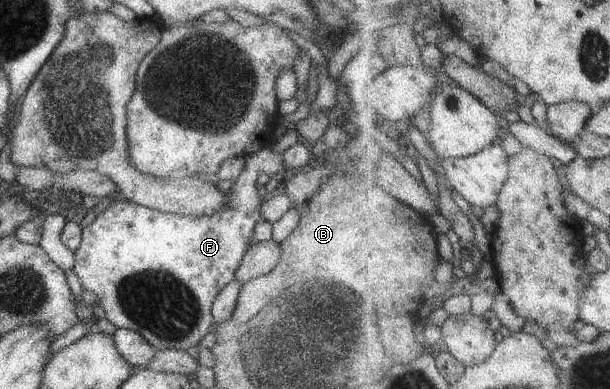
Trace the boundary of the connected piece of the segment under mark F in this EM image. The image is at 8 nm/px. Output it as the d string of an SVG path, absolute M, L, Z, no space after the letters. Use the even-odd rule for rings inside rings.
M269 147L261 151L252 149L245 156L239 176L225 195L224 207L210 215L181 216L172 212L159 212L126 199L111 201L108 207L99 207L90 225L81 228L79 246L73 252L73 272L83 288L92 291L96 303L104 310L104 317L116 328L139 333L157 350L166 348L185 350L199 345L203 337L213 331L211 303L218 292L233 280L245 251L251 247L256 222L261 218L261 200L256 190L260 174L285 174L281 153Z

